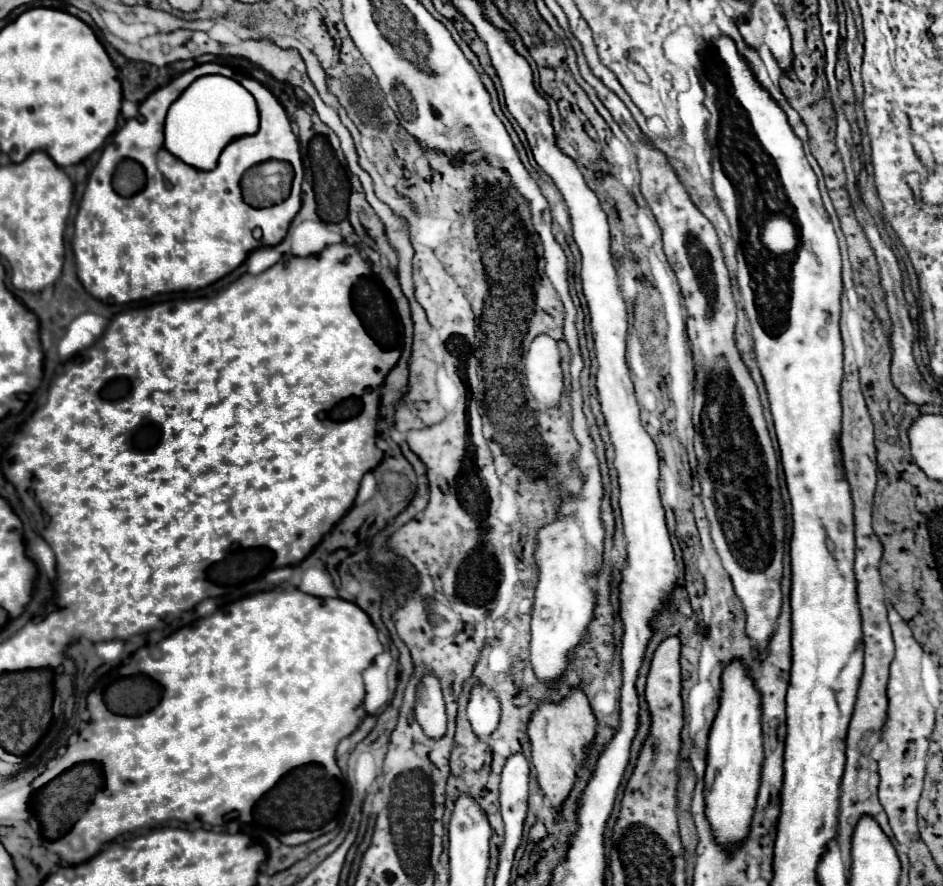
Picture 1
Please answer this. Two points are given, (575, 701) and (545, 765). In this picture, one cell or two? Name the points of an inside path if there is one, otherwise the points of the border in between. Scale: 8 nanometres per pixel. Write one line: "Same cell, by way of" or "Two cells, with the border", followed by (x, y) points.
Same cell, by way of (560, 733)

